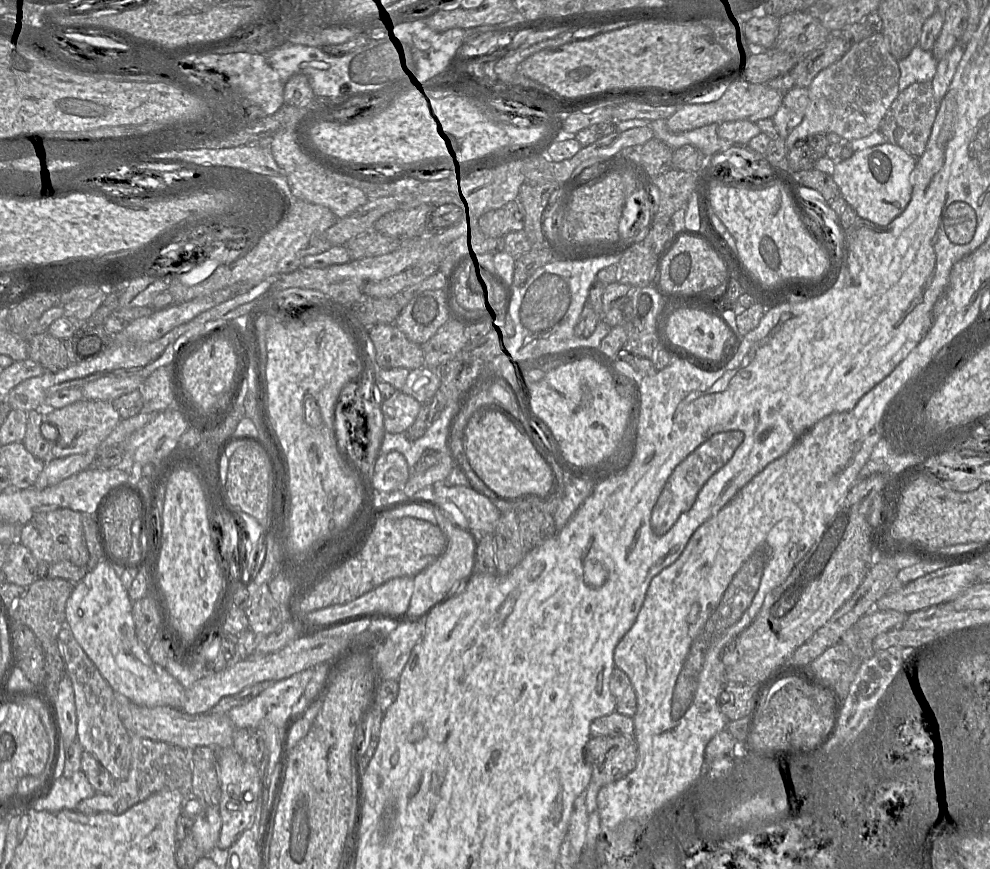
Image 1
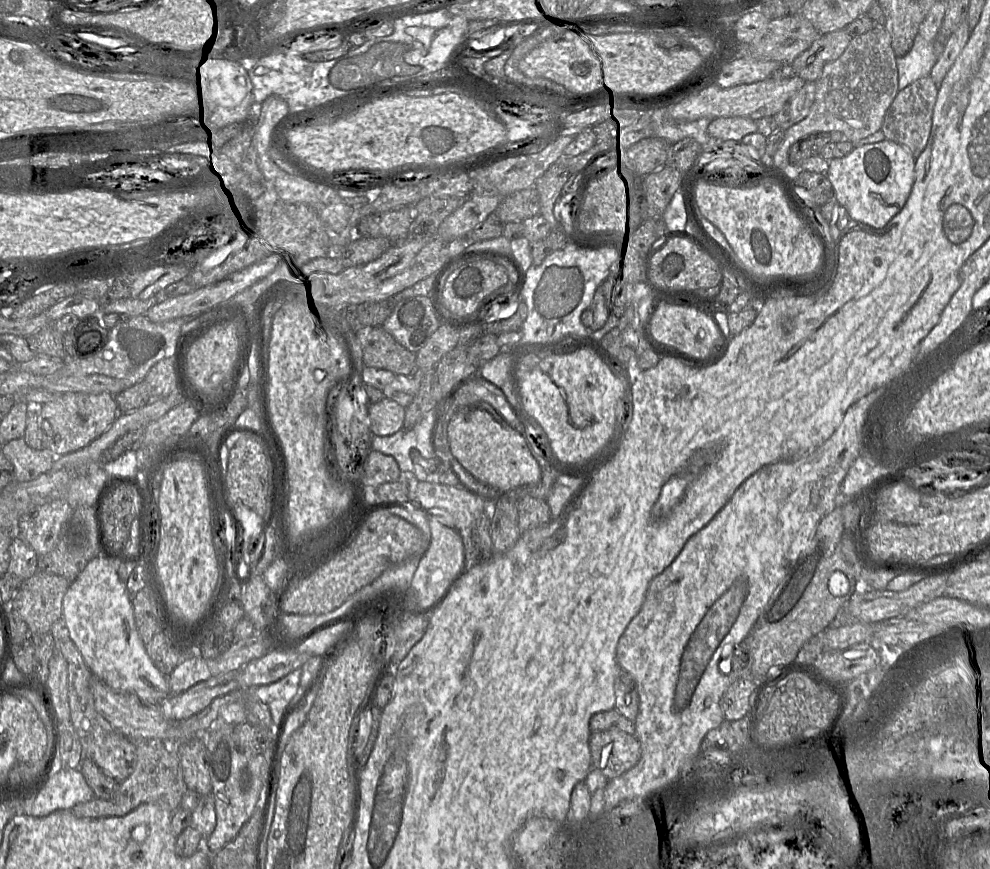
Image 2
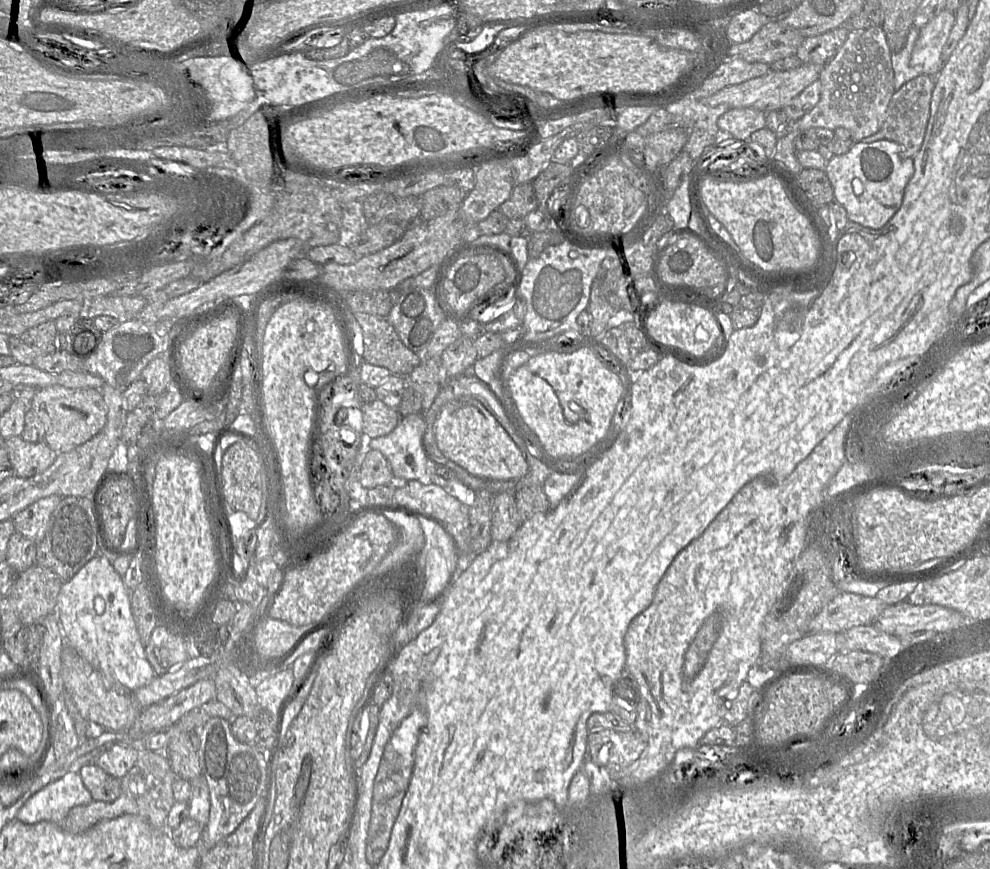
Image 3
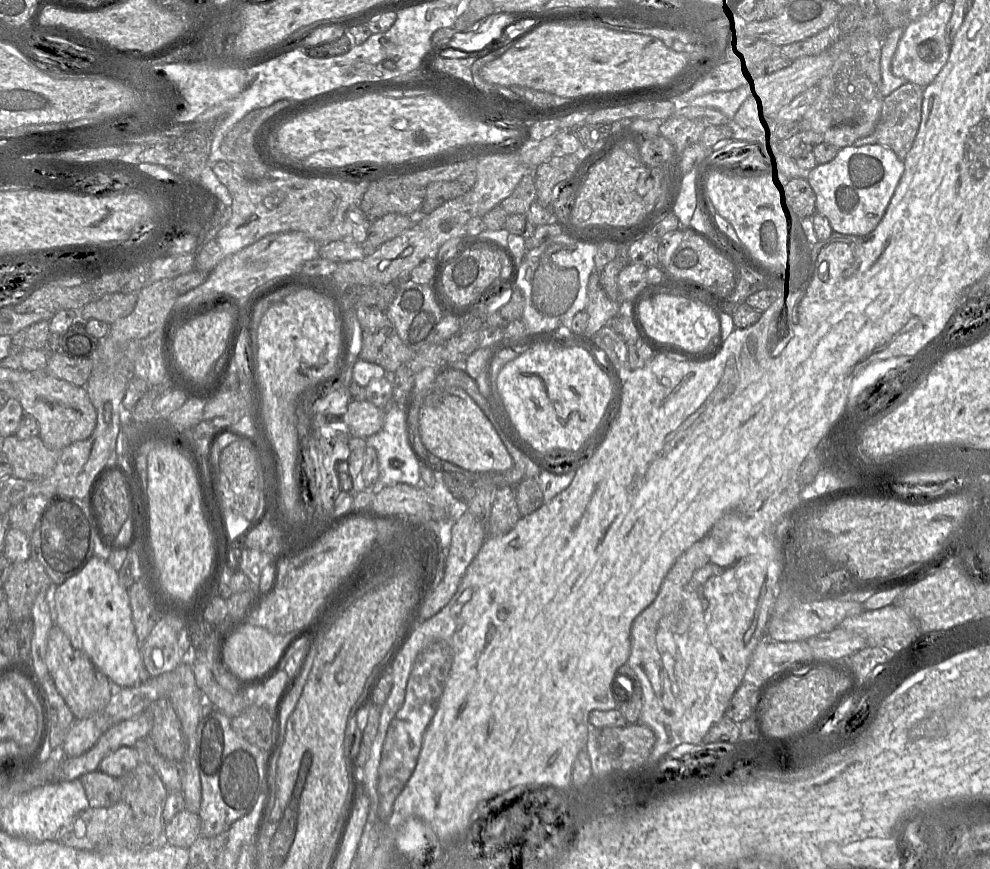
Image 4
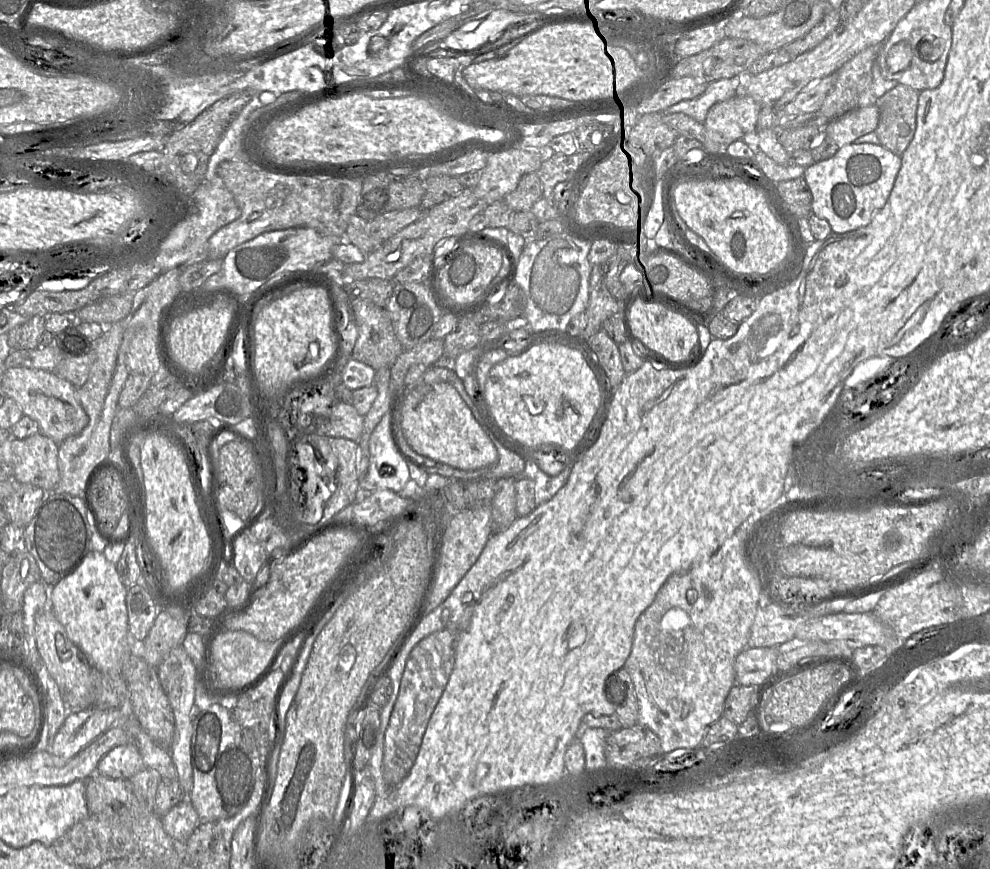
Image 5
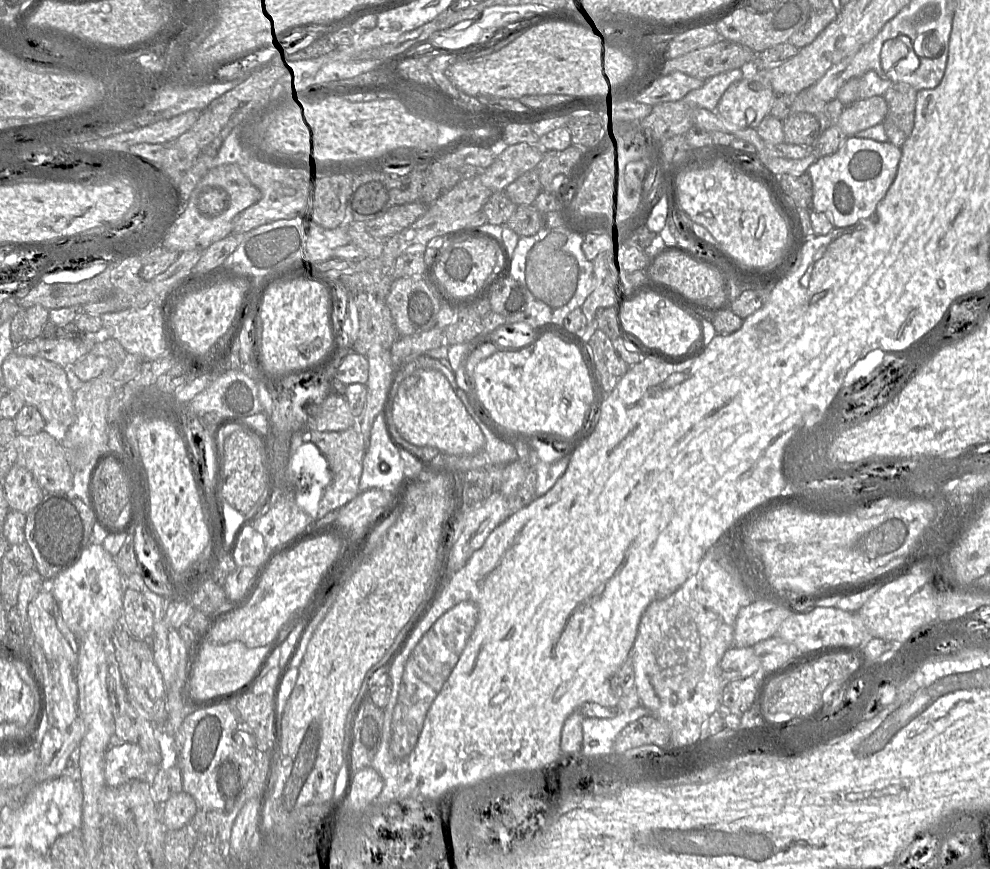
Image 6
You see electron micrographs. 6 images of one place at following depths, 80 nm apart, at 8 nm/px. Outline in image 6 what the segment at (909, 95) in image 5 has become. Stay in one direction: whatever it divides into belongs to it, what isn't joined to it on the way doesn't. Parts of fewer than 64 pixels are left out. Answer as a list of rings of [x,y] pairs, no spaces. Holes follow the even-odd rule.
[[[895,83],[883,95],[888,111],[882,123],[888,141],[899,148],[913,130],[917,92],[909,84]]]

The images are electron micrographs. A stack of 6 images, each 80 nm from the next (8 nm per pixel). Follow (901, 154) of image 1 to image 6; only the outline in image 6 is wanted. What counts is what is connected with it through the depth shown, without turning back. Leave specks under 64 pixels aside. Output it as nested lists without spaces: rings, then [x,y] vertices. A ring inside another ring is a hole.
[[[847,137],[837,152],[817,158],[807,170],[813,183],[812,209],[827,214],[836,228],[870,217],[894,182],[900,159],[901,148],[889,141]]]

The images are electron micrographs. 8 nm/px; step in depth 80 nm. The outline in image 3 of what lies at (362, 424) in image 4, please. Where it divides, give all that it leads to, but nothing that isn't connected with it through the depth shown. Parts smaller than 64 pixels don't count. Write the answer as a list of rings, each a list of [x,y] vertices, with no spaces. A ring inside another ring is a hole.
[[[379,399],[363,403],[361,411],[366,438],[376,438],[389,434],[402,418],[397,408],[391,408]]]

